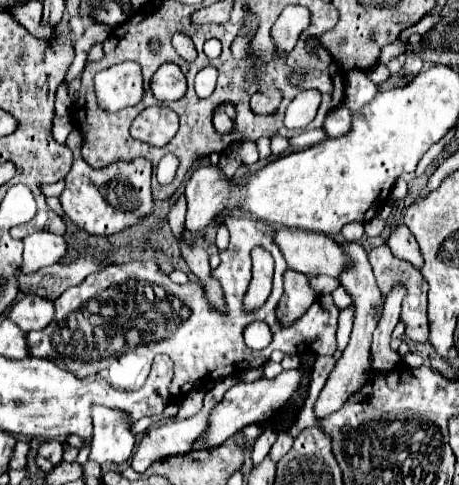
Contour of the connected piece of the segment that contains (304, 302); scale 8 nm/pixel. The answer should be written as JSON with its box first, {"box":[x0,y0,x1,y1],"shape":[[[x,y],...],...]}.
{"box":[277,271,315,327],"shape":[[[295,271],[285,273],[285,293],[277,307],[277,319],[283,327],[289,327],[295,323],[315,301],[315,293],[309,287],[309,279],[303,279],[303,275],[295,275]]]}

